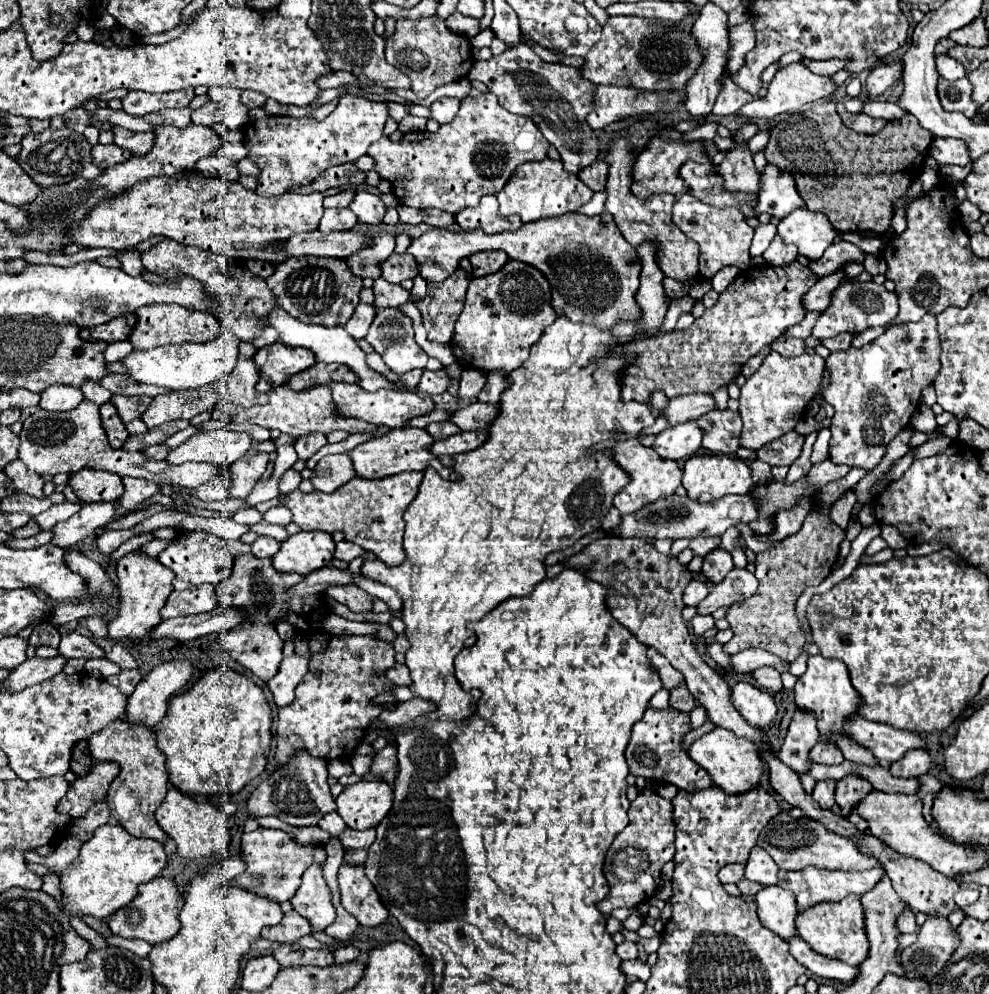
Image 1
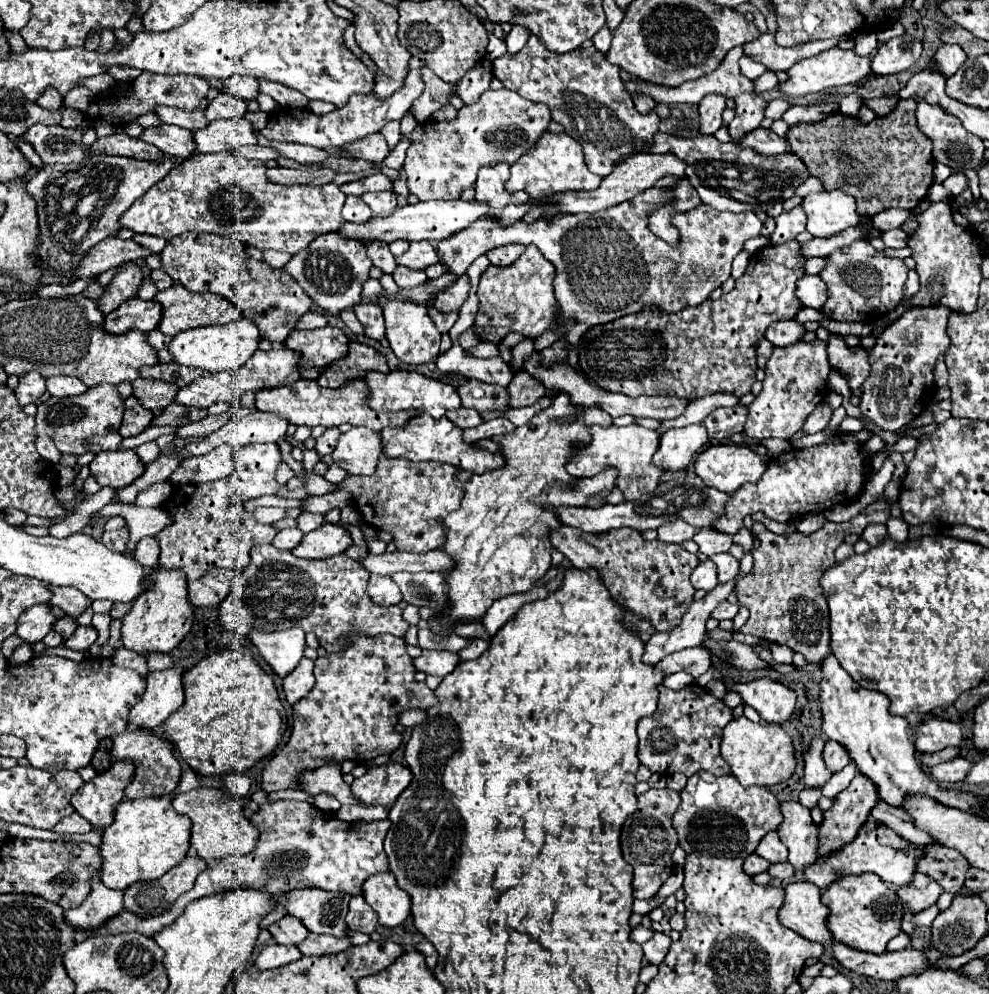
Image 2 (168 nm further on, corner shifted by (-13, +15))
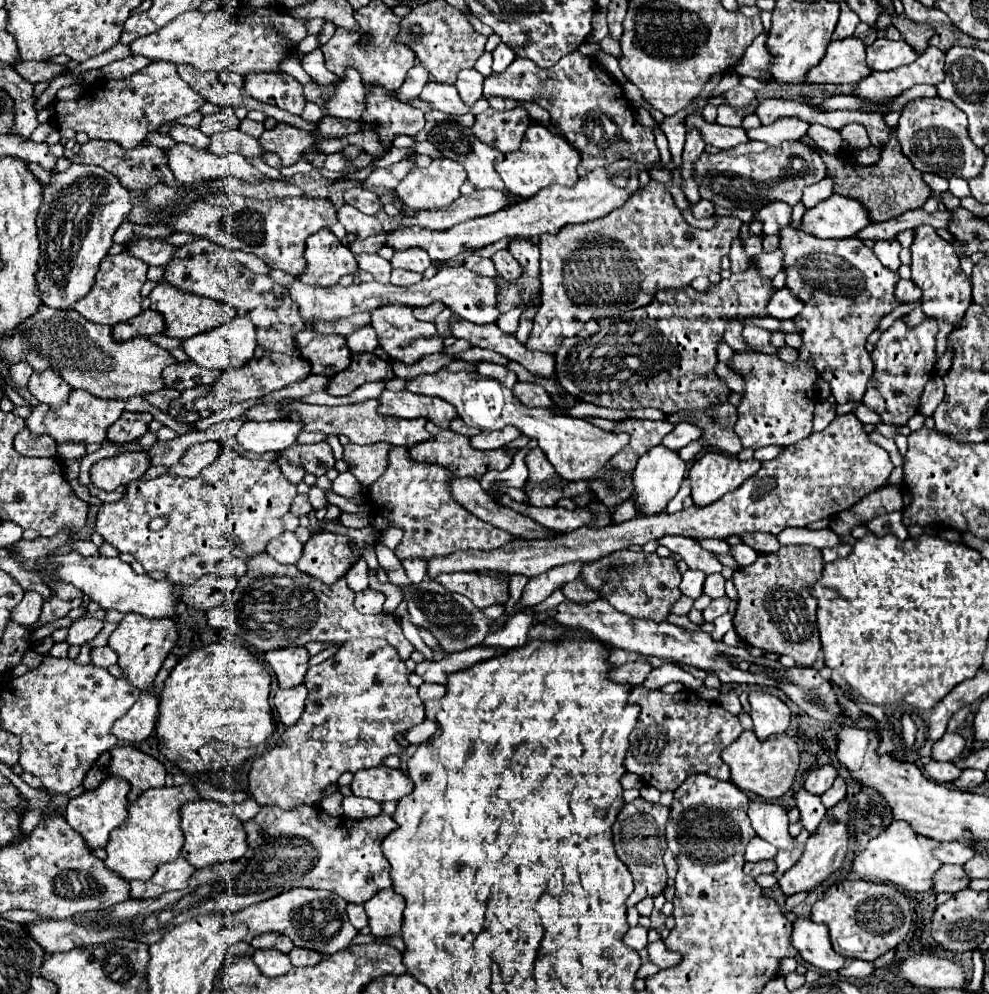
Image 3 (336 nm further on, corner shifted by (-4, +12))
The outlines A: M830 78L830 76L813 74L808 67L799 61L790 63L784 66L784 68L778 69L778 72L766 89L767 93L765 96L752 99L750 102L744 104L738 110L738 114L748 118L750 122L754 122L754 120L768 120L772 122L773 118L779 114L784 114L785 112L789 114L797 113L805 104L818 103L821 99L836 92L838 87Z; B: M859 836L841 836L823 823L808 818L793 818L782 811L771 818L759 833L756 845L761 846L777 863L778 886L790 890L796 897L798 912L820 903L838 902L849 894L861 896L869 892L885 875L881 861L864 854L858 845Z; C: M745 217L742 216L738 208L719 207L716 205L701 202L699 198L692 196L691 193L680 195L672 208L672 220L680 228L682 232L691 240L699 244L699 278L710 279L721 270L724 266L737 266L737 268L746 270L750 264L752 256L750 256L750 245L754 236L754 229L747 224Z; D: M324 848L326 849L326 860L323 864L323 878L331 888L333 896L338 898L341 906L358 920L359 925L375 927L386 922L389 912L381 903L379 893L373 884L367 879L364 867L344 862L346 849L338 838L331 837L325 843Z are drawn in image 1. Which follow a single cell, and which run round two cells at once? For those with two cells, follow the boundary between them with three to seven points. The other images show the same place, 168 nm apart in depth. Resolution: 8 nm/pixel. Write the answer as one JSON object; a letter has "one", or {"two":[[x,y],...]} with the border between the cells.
{"A":"one","B":{"two":[[881,867],[875,866],[863,871],[814,866],[799,870],[780,869]]},"C":"one","D":{"two":[[343,861],[338,866],[336,872],[339,897]]}}

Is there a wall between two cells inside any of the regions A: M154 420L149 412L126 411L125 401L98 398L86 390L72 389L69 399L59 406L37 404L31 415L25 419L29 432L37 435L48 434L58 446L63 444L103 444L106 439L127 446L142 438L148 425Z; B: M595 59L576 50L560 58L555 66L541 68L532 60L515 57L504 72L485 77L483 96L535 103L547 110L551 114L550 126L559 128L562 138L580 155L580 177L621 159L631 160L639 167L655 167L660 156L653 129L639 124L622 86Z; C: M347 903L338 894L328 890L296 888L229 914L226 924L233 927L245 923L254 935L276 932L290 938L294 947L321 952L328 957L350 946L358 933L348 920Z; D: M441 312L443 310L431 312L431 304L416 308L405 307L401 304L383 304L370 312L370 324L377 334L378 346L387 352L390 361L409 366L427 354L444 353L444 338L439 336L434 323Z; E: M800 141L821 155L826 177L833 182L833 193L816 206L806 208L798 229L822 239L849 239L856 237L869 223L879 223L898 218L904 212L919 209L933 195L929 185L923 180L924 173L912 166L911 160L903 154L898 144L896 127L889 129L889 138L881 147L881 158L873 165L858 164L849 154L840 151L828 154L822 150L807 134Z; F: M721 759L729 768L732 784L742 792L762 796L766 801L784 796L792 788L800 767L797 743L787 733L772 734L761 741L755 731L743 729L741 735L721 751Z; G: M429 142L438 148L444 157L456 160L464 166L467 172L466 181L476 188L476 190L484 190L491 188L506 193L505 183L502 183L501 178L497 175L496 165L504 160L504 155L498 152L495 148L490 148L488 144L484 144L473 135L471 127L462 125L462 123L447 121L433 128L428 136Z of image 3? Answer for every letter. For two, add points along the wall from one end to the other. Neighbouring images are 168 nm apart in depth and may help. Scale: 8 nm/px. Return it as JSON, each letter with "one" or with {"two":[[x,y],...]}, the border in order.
{"A":{"two":[[125,411],[106,430],[107,438]]},"B":"one","C":"one","D":{"two":[[413,308],[412,313],[418,319],[433,322]]},"E":{"two":[[834,193],[856,199],[866,210],[870,222]]},"F":"one","G":"one"}

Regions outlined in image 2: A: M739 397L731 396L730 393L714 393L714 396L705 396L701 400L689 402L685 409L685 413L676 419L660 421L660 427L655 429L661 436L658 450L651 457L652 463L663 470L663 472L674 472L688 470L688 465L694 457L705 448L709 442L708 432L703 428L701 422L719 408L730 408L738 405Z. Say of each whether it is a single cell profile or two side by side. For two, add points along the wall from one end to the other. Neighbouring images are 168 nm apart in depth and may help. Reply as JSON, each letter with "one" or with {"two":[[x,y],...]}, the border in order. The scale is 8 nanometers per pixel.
{"A":{"two":[[700,424],[693,423],[671,428],[661,436]]}}

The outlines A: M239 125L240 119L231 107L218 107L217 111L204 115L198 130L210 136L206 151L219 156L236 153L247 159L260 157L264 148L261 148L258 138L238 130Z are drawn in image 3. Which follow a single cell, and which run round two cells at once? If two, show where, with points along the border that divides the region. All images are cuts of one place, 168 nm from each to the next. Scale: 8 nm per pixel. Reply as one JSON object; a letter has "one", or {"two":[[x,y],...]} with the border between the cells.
{"A":{"two":[[237,129],[229,128],[223,131],[216,131],[210,136]]}}

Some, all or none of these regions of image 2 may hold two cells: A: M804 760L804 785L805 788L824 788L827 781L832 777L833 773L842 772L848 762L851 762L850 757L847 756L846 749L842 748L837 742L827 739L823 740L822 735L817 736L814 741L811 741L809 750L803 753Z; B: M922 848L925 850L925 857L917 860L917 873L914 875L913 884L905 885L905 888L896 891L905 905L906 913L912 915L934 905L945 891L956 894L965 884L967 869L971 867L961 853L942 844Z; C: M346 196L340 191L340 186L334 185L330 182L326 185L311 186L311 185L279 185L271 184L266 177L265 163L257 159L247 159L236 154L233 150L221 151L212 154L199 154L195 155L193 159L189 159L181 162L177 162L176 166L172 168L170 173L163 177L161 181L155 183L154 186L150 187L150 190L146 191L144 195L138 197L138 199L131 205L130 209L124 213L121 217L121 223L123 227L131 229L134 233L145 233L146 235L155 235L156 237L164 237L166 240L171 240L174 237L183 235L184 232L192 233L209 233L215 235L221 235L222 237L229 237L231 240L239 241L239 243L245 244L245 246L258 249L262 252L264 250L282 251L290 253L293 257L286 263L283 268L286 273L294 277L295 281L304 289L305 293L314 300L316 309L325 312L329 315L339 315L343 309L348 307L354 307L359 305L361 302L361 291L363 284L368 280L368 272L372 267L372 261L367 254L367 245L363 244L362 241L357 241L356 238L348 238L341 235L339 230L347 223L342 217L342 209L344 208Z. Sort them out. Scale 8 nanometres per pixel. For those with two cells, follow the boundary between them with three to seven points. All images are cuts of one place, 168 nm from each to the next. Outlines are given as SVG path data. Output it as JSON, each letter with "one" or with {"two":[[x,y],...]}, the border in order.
{"A":{"two":[[826,741],[821,751],[821,759],[825,768],[831,774]]},"B":{"two":[[917,872],[928,874],[945,890]]},"C":{"two":[[338,232],[329,231],[318,234],[293,256]]}}

